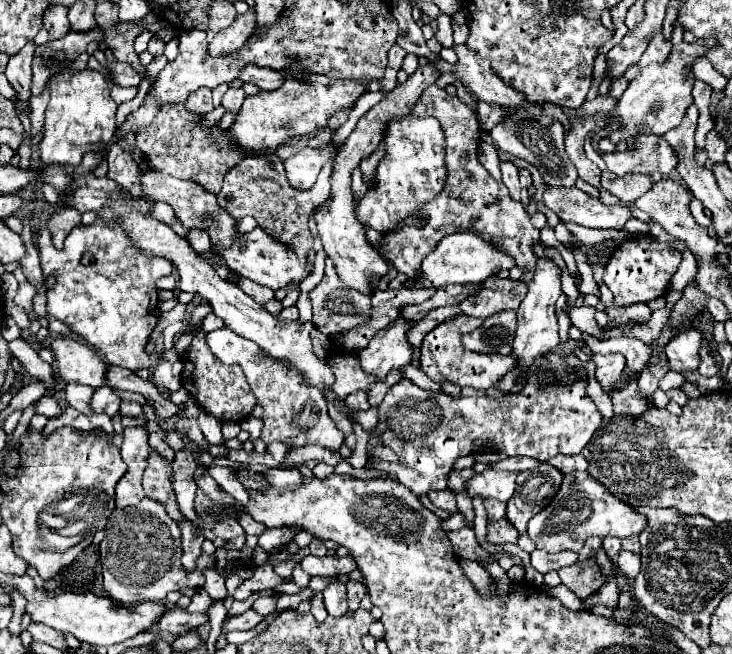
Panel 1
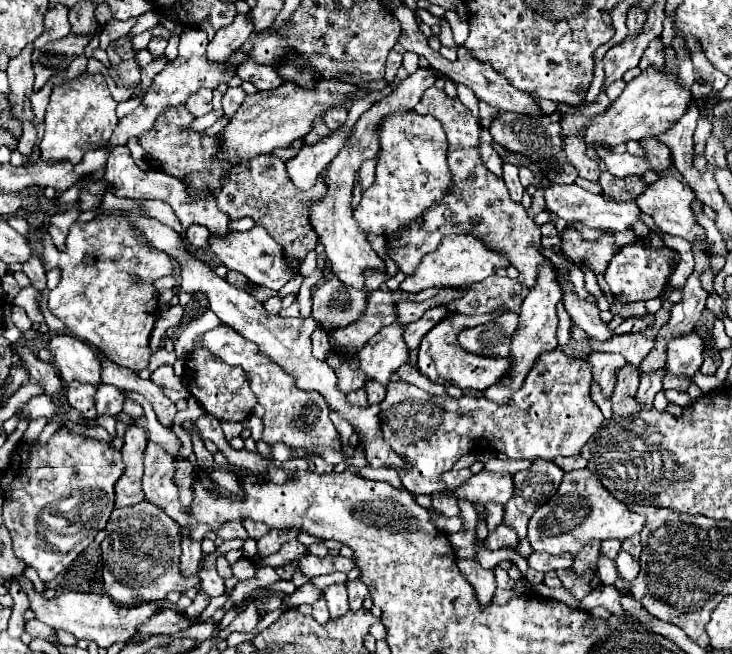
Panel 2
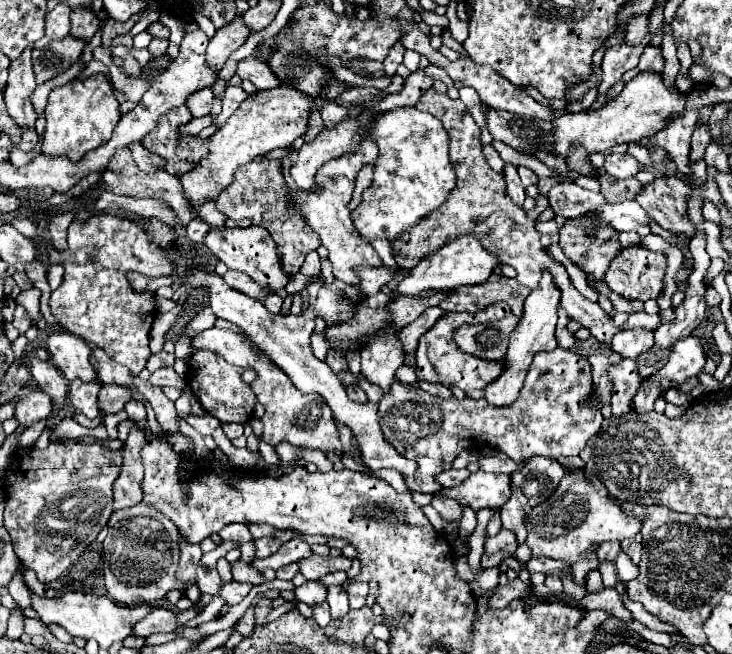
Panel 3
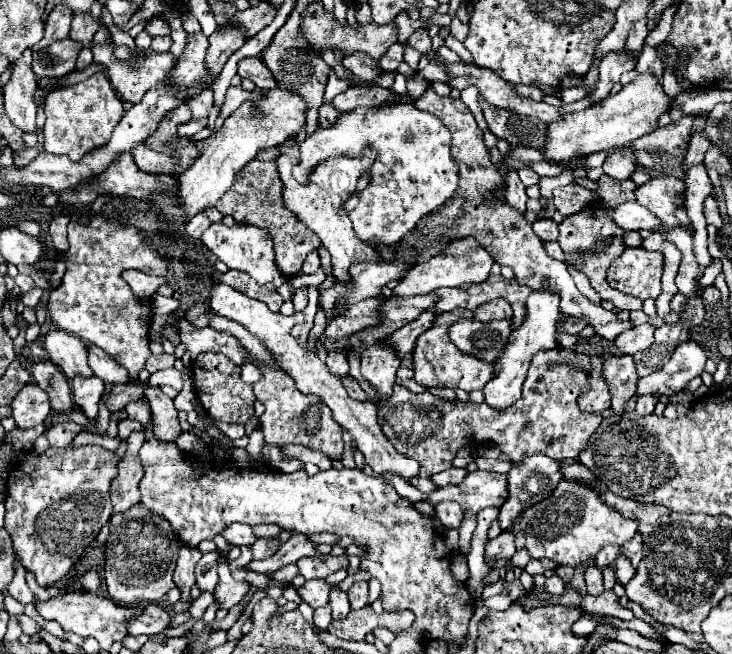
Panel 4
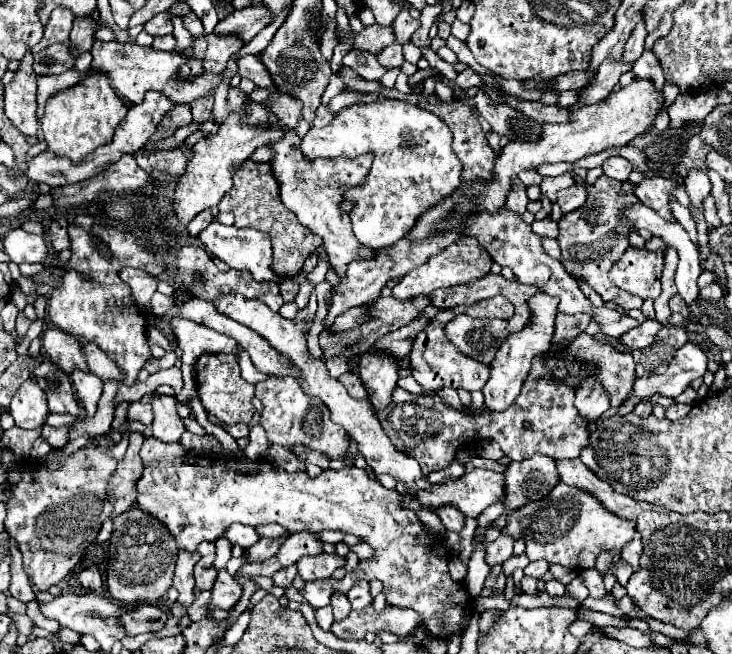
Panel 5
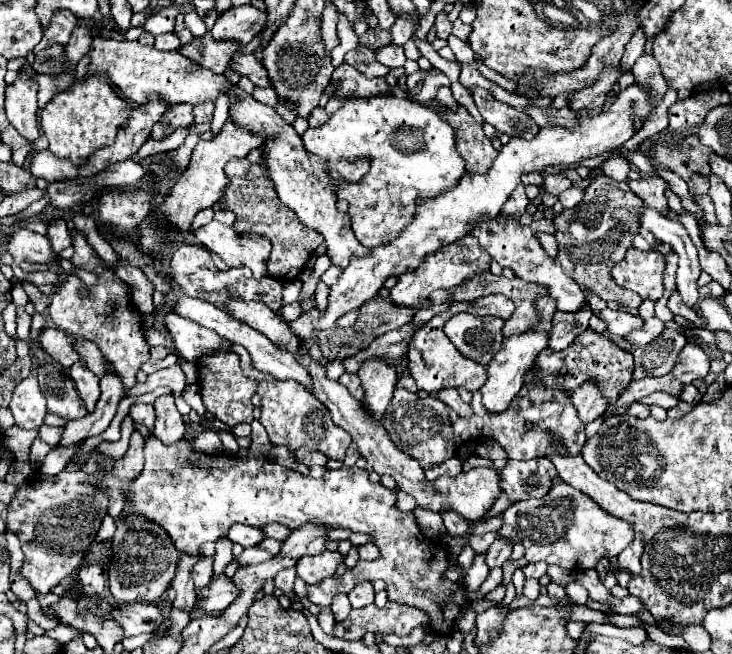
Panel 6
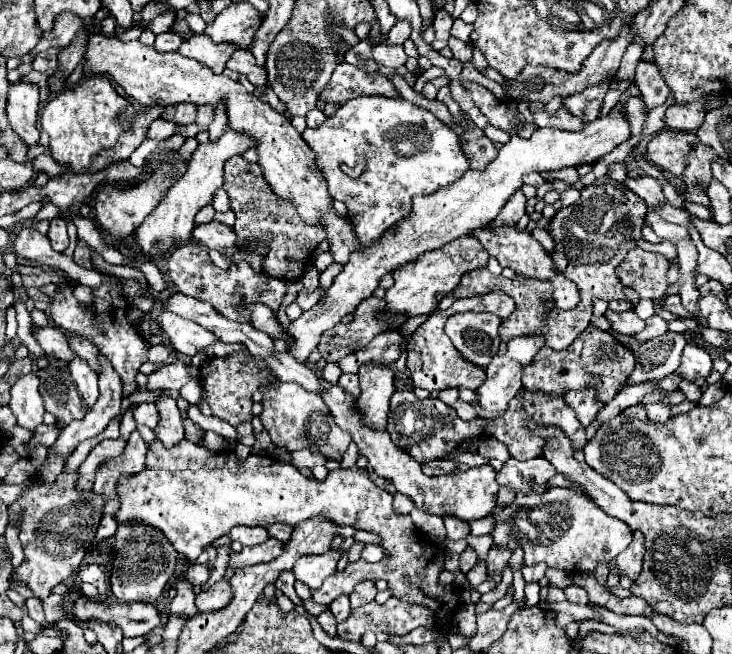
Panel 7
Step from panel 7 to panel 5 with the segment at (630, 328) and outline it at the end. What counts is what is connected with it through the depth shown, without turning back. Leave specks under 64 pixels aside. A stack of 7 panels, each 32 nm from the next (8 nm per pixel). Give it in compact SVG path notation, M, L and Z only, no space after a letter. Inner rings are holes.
M500 208L500 212L480 212L480 216L472 216L472 220L468 220L468 228L464 228L464 234L477 238L480 246L490 252L494 262L498 262L500 266L512 268L516 280L520 280L522 284L530 284L550 296L558 296L560 298L558 310L562 314L582 314L582 312L590 314L592 320L600 324L602 334L610 338L618 338L630 328L638 326L634 318L622 316L618 314L618 310L608 310L604 306L602 308L592 306L590 300L576 286L576 280L562 268L560 260L554 260L544 252L540 236L536 236L530 224L526 224L520 216L516 216L516 212L508 212L508 208Z

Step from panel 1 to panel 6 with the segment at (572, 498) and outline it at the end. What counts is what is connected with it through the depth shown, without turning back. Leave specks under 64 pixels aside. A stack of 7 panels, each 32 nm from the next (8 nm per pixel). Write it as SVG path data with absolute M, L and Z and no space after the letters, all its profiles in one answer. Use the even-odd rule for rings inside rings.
M556 484L544 498L528 498L524 502L512 504L512 508L508 508L502 514L502 520L504 520L504 524L498 530L498 538L510 538L512 544L522 542L524 548L526 548L528 562L544 560L546 564L556 564L556 566L562 566L562 568L566 568L570 572L590 570L590 568L596 566L596 562L602 556L614 558L634 540L632 524L604 512L588 494L576 490L576 488L568 486L568 484Z

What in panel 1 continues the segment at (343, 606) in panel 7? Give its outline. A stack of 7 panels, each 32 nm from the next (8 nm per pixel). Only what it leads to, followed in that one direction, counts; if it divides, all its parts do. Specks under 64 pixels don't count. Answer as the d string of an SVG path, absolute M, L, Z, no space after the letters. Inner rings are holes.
M338 580L330 582L322 594L324 594L324 606L326 606L326 610L328 610L330 616L338 618L344 612L348 612L348 604L346 604L346 584L344 582L338 582Z

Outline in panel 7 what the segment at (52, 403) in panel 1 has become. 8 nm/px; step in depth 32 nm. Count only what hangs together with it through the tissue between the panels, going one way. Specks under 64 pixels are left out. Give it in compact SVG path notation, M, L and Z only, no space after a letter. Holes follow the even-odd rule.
M32 372L28 376L22 376L12 386L12 400L10 408L18 420L18 426L34 430L38 424L42 424L44 418L44 400L38 390L38 376Z

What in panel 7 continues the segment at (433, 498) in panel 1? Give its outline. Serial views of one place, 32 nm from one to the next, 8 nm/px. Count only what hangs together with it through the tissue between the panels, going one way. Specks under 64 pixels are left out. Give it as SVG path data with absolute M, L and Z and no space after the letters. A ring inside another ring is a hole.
M444 516L444 526L448 530L448 538L450 540L460 540L466 538L470 534L470 526L464 520L456 520L456 516Z

